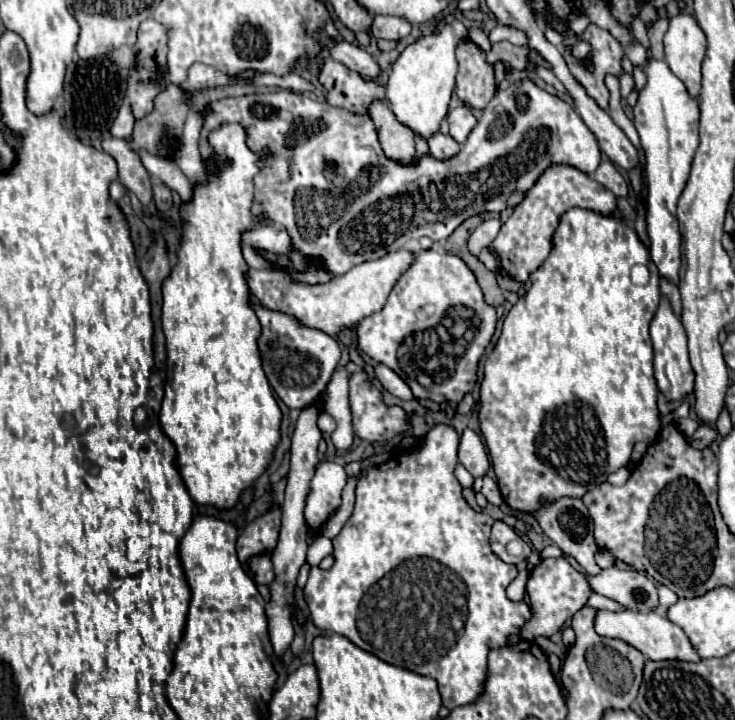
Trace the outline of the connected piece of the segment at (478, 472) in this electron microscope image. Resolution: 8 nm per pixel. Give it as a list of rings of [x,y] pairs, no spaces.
[[[466,428],[464,434],[462,434],[462,438],[460,438],[458,458],[460,458],[460,462],[464,464],[464,468],[466,468],[474,478],[484,476],[486,470],[488,470],[488,466],[490,466],[488,454],[486,454],[486,450],[484,450],[484,444],[482,444],[480,436],[478,436],[474,430],[470,430],[470,428]]]

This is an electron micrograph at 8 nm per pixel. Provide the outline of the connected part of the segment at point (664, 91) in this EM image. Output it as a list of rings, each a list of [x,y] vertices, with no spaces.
[[[652,58],[646,66],[648,84],[640,90],[638,104],[634,106],[634,126],[640,134],[646,152],[646,178],[648,178],[648,216],[646,230],[650,238],[650,258],[658,266],[660,276],[678,286],[680,272],[680,230],[674,216],[676,202],[684,190],[690,174],[690,164],[698,148],[698,102],[688,96],[686,86],[672,74],[664,60]]]

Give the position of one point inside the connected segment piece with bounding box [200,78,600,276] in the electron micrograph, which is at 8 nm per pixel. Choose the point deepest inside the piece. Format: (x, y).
(326, 169)

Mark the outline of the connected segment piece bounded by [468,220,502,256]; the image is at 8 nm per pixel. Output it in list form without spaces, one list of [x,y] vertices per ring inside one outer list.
[[[486,220],[486,222],[482,222],[482,224],[472,232],[472,236],[470,236],[470,240],[468,240],[468,250],[470,250],[474,256],[478,256],[478,254],[482,252],[482,248],[486,248],[486,246],[496,238],[500,226],[502,226],[500,220]]]

